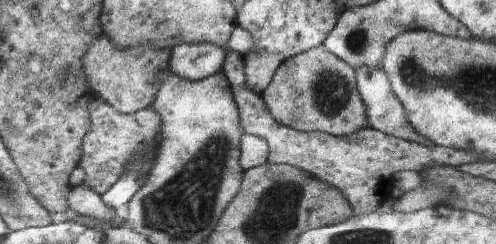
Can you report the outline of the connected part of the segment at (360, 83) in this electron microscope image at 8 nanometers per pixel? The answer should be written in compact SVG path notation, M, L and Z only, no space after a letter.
M357 68L354 70L356 74L356 86L364 100L365 106L367 107L367 116L369 126L383 134L389 134L389 136L395 136L395 138L401 138L401 140L407 140L407 142L415 142L417 144L431 146L432 142L421 136L407 120L407 114L405 114L405 109L395 92L391 88L388 75L381 69L367 68Z

